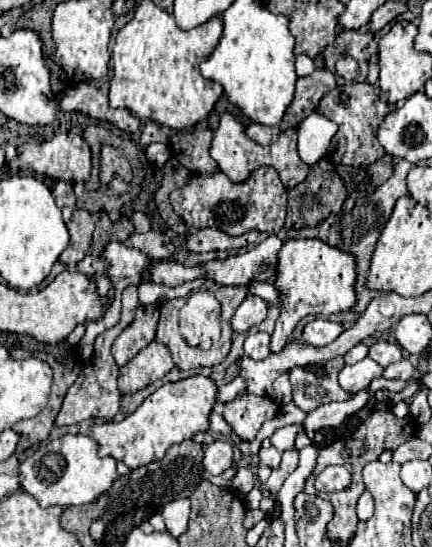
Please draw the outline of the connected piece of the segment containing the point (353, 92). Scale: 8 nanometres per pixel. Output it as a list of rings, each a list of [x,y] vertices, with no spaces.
[[[366,81],[364,83],[346,83],[346,85],[338,85],[330,93],[326,93],[326,97],[322,97],[322,101],[318,103],[316,113],[322,113],[324,117],[328,117],[330,121],[334,121],[338,125],[334,143],[328,151],[328,157],[334,163],[370,165],[376,159],[384,157],[386,151],[382,149],[382,145],[376,139],[376,131],[387,115],[387,105],[379,101],[379,94],[378,89]]]

